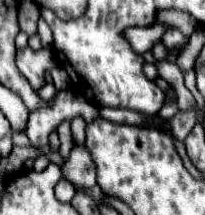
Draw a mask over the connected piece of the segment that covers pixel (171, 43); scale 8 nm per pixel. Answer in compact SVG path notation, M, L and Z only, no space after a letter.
M168 27L166 33L164 33L164 37L162 37L162 43L168 49L172 49L172 47L186 47L188 37L182 35L182 31L178 31L176 27Z

